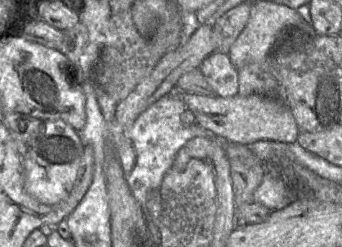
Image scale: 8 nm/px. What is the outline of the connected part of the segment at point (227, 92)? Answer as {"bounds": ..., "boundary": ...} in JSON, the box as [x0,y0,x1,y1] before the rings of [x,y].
{"bounds":[199,50,238,97],"boundary":[[[214,50],[203,59],[199,70],[217,95],[230,97],[238,94],[238,69],[227,54]]]}

